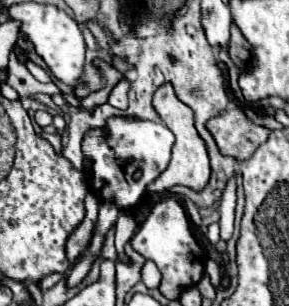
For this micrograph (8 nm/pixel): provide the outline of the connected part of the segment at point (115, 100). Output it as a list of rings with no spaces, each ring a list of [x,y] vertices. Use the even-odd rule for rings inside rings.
[[[123,75],[123,79],[119,79],[119,83],[113,87],[113,91],[109,93],[109,105],[117,107],[117,109],[127,109],[127,93],[131,89],[131,81],[127,75]]]

